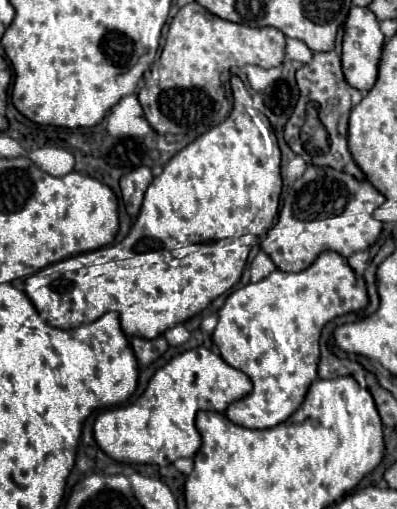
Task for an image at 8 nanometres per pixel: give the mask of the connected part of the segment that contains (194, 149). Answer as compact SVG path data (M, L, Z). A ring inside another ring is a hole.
M231 76L231 90L233 110L227 120L201 134L165 164L163 172L147 188L131 232L119 244L61 260L25 280L25 294L49 326L77 328L115 310L127 336L157 338L175 324L199 314L217 296L235 286L243 274L249 250L273 226L282 178L281 151L272 126L261 111L265 109L263 98L261 104L255 102L239 76Z

